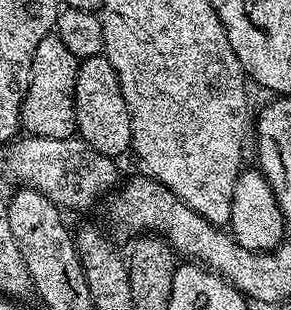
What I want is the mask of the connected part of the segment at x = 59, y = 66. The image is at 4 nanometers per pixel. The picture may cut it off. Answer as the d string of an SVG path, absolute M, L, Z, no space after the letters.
M51 35L40 39L40 47L36 47L36 55L32 59L32 75L28 83L28 91L22 100L22 123L21 128L32 137L47 137L48 139L64 139L65 137L75 136L78 120L76 119L76 107L74 106L74 96L76 95L76 79L78 78L79 58L72 55L72 51L68 51L68 47L64 47L64 43L60 43L57 35Z

